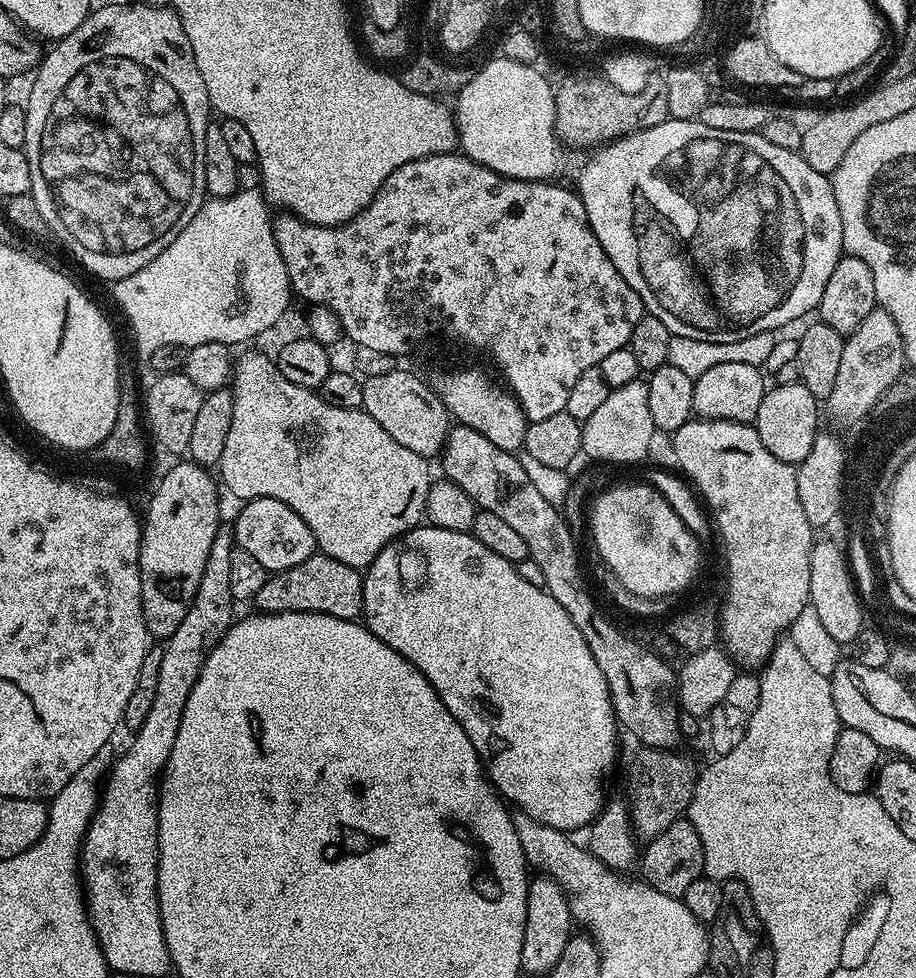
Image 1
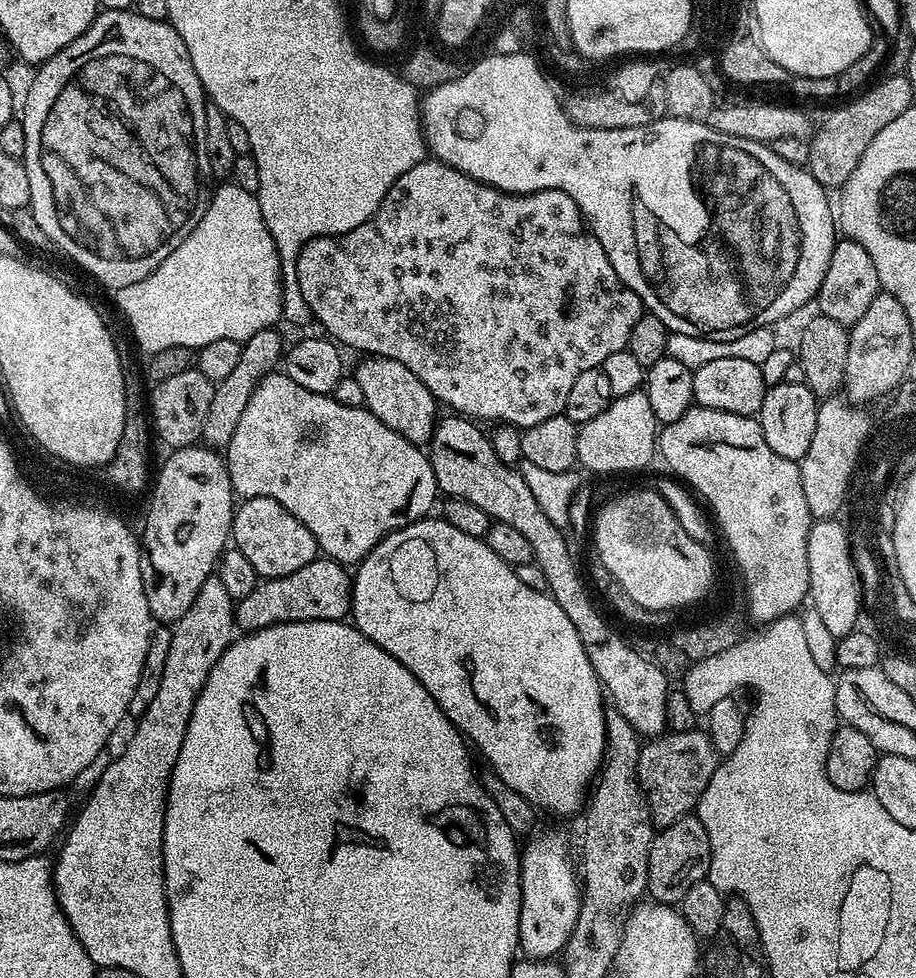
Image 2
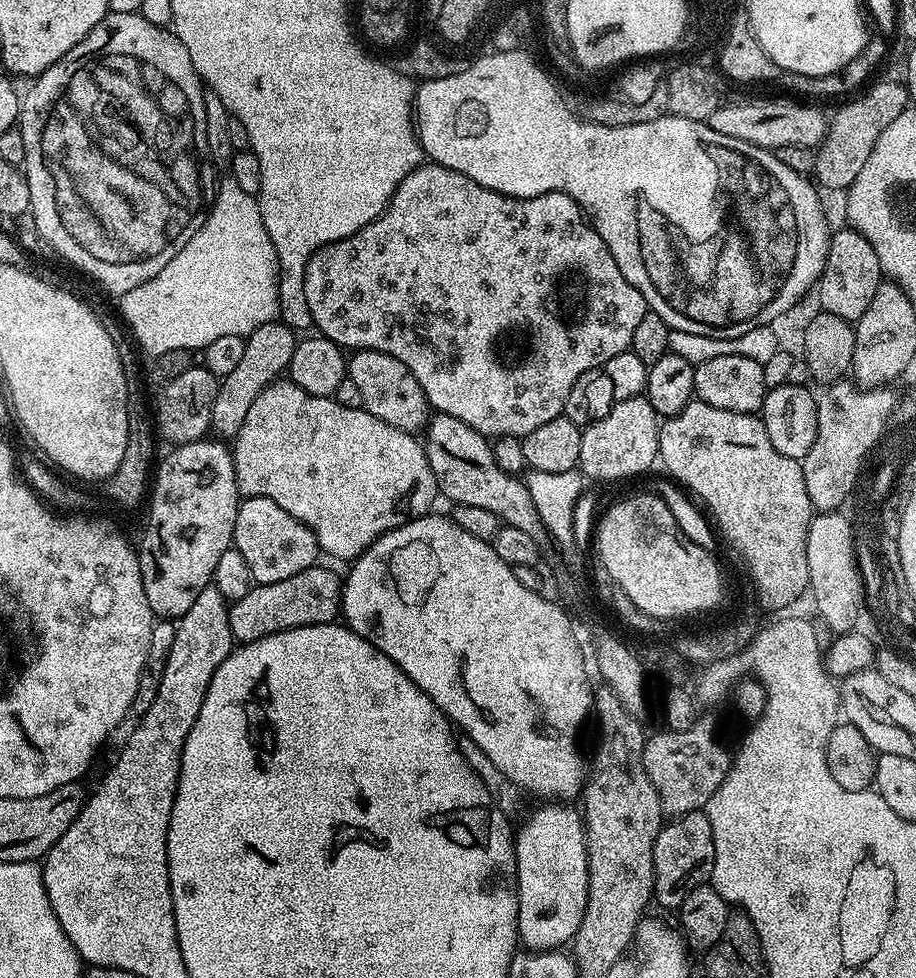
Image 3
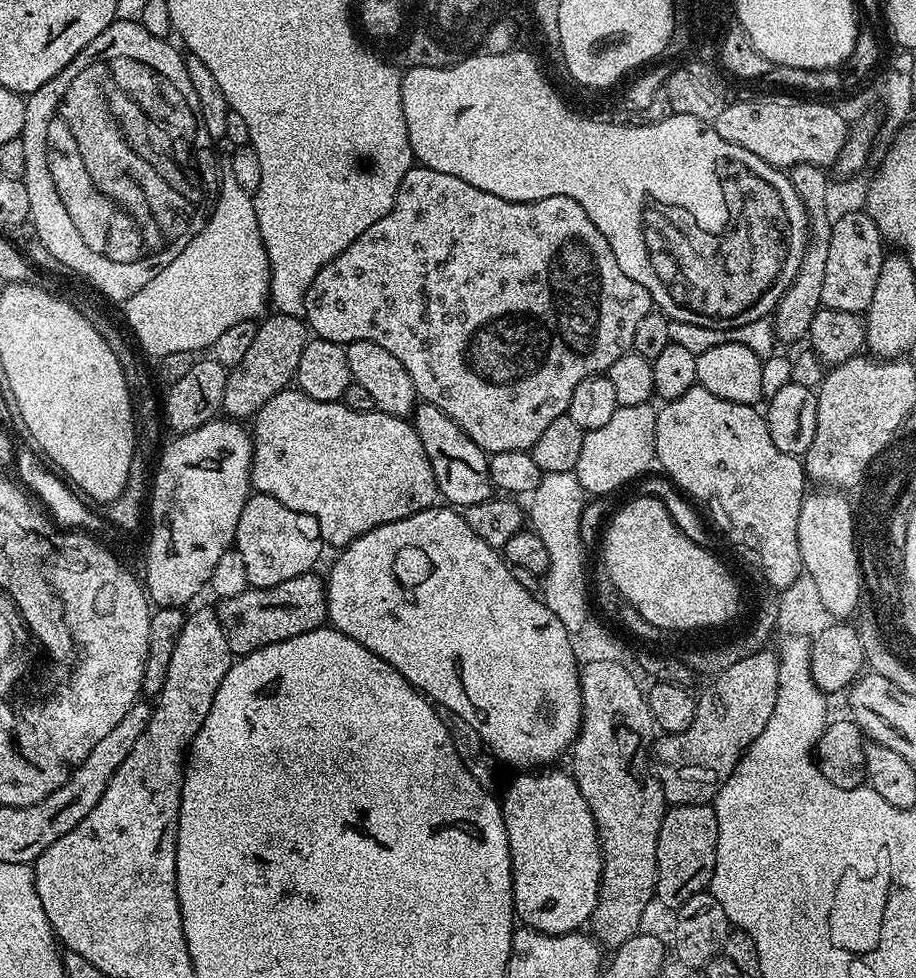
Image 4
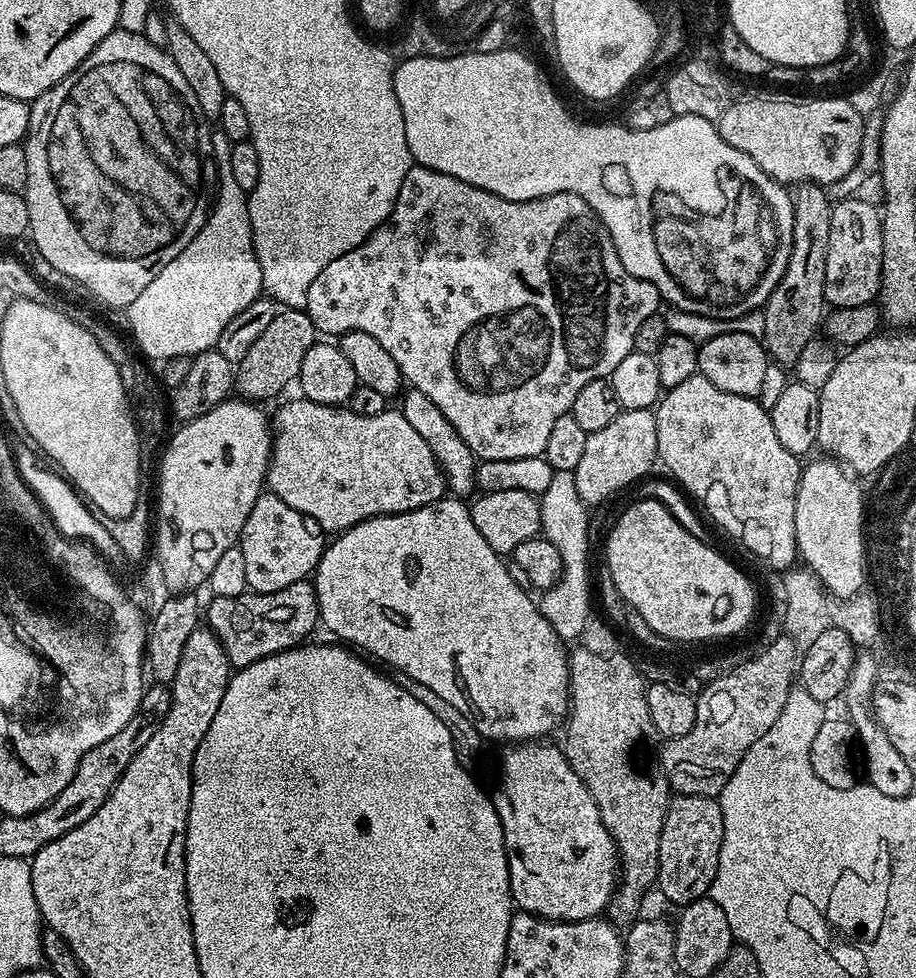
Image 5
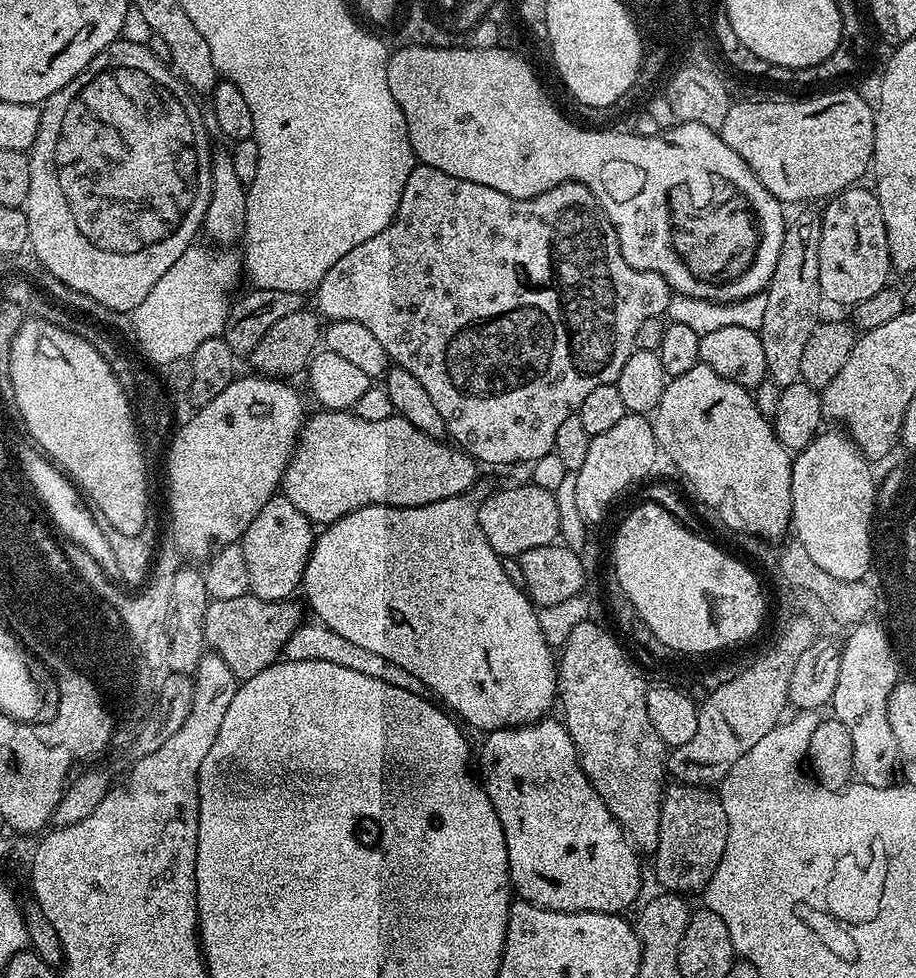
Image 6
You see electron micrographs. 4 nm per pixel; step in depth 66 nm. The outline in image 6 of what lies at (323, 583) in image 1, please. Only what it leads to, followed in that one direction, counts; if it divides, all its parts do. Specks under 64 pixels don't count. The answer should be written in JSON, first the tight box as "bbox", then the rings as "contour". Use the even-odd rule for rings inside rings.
{"bbox":[204,595,302,681],"contour":[[[254,595],[209,600],[205,610],[204,643],[230,666],[237,681],[254,678],[281,659],[283,648],[302,623],[295,599],[263,600]]]}

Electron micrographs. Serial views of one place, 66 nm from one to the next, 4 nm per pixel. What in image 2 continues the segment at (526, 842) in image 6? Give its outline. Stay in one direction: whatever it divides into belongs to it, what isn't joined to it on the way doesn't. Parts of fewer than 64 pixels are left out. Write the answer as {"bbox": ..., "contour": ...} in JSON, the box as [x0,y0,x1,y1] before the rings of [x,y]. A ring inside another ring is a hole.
{"bbox":[519,832,582,960],"contour":[[[556,832],[533,835],[520,853],[520,935],[519,951],[534,960],[556,958],[563,953],[566,942],[578,922],[582,899],[582,880],[578,868],[568,857],[568,844]]]}

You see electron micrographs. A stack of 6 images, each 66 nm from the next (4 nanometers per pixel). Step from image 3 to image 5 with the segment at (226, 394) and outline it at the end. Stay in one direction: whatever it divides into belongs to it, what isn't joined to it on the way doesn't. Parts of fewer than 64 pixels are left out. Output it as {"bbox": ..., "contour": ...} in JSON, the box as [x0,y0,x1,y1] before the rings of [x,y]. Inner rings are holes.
{"bbox":[234,308,318,402],"contour":[[[284,308],[277,311],[275,318],[262,330],[262,335],[254,346],[250,346],[246,358],[242,358],[234,372],[234,388],[245,400],[265,402],[276,396],[287,384],[295,385],[300,379],[302,358],[306,358],[306,350],[317,343],[318,333],[314,322],[303,308]]]}

